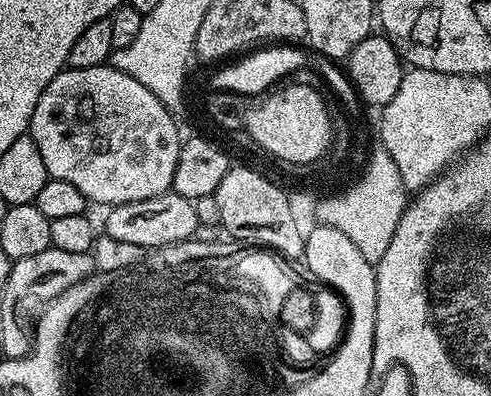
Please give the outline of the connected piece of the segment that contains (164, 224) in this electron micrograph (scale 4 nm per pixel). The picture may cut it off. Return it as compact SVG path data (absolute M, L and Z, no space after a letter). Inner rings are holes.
M168 191L153 195L153 199L141 199L137 203L121 203L106 210L106 236L121 239L121 243L137 243L144 251L166 250L177 243L190 240L199 225L195 202Z

